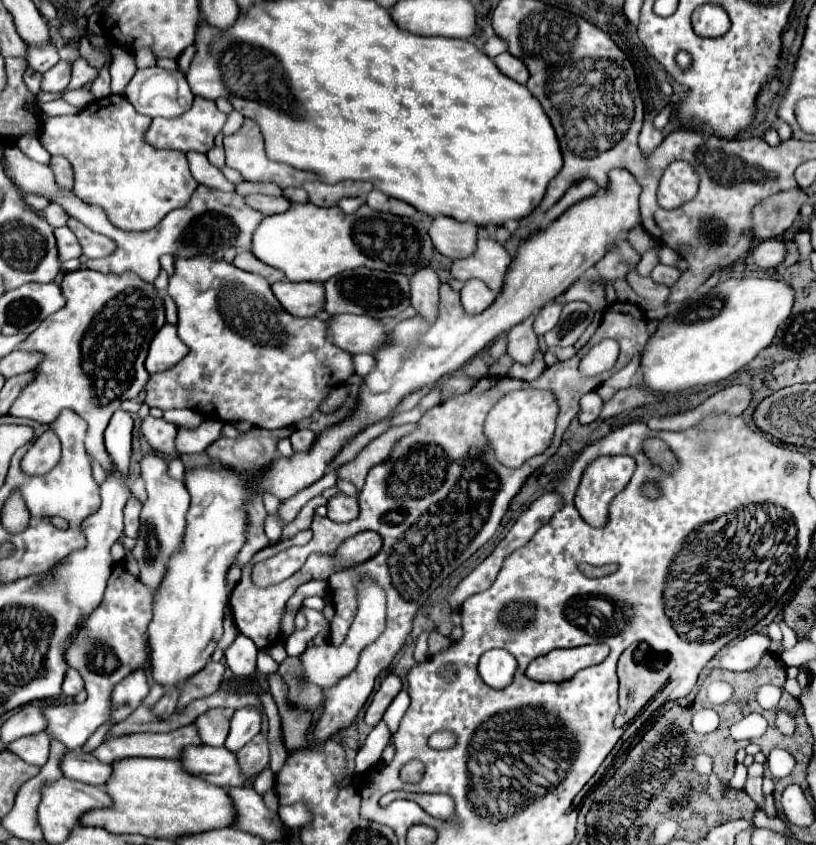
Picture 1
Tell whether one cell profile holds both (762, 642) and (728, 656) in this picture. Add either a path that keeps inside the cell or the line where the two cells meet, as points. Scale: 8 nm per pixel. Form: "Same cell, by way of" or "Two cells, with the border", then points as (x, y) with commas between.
Same cell, by way of (745, 651)

